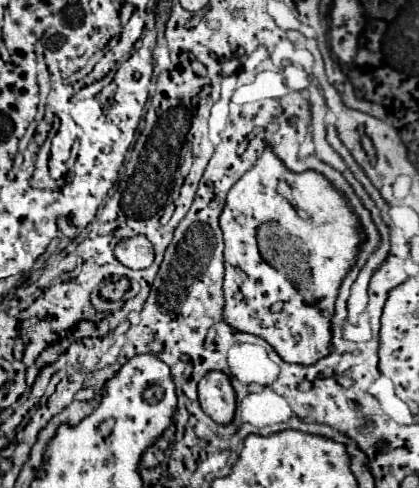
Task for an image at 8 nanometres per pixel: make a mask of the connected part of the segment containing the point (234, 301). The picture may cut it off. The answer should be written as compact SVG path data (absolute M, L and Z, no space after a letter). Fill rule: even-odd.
M266 147L256 165L228 191L226 205L220 213L220 227L226 245L224 321L238 331L262 337L286 363L314 365L322 357L330 355L332 317L338 289L346 273L356 265L360 245L366 241L364 227L346 203L346 197L322 173L314 169L294 173L274 155L272 147ZM276 183L288 185L290 199L276 199ZM264 219L284 223L291 235L297 235L308 245L308 255L312 255L312 283L316 283L316 291L324 295L324 303L320 303L320 307L308 307L296 291L280 291L280 283L276 283L280 275L274 273L274 267L264 263L258 249L257 228L264 223ZM276 301L284 301L284 309L280 313L270 311Z

